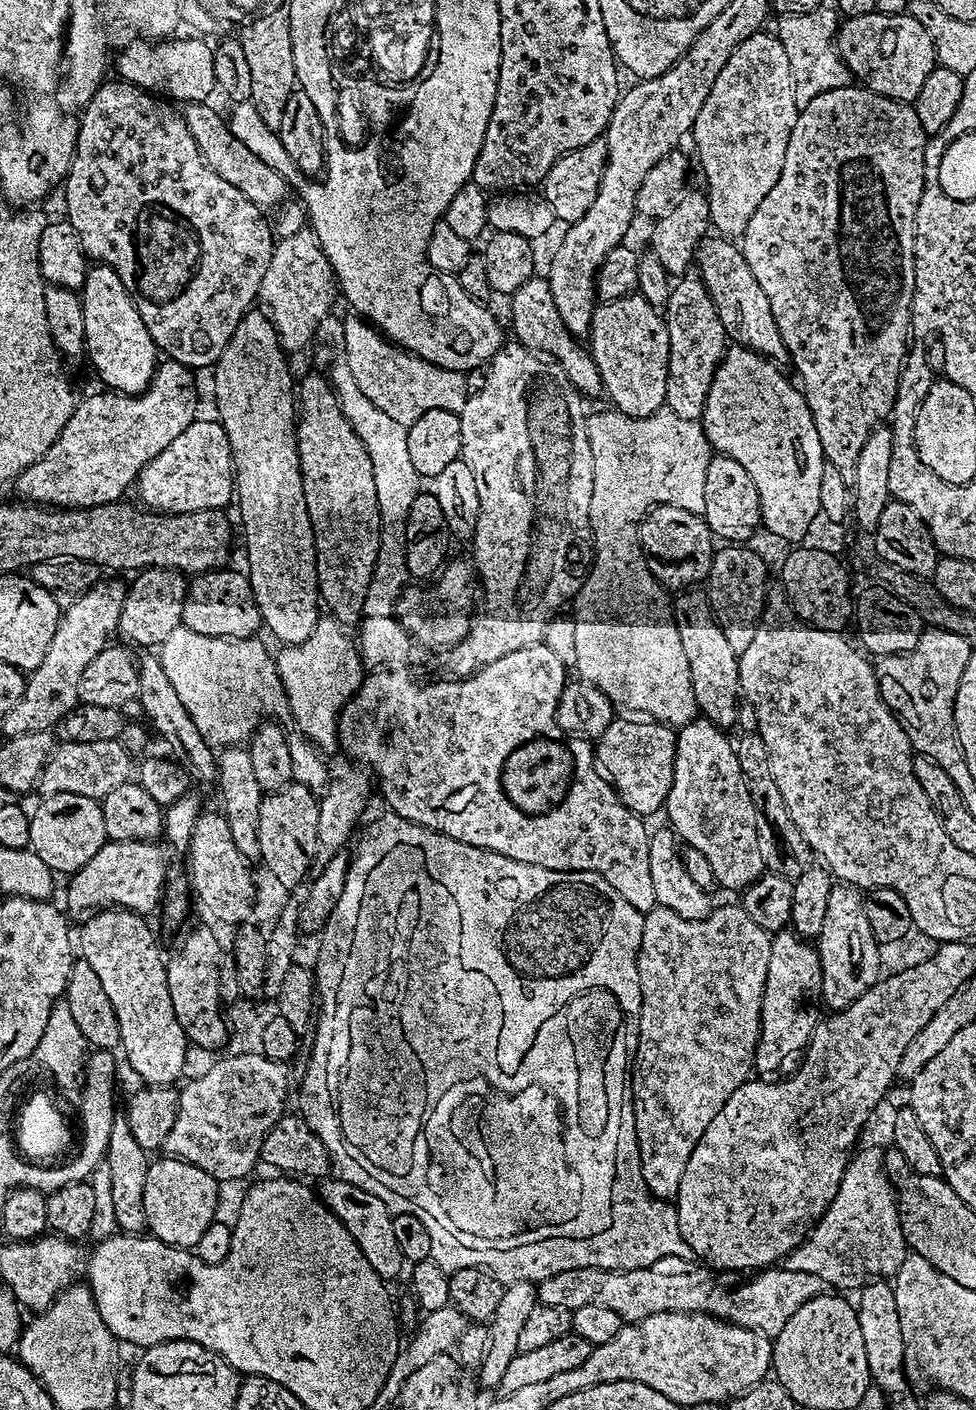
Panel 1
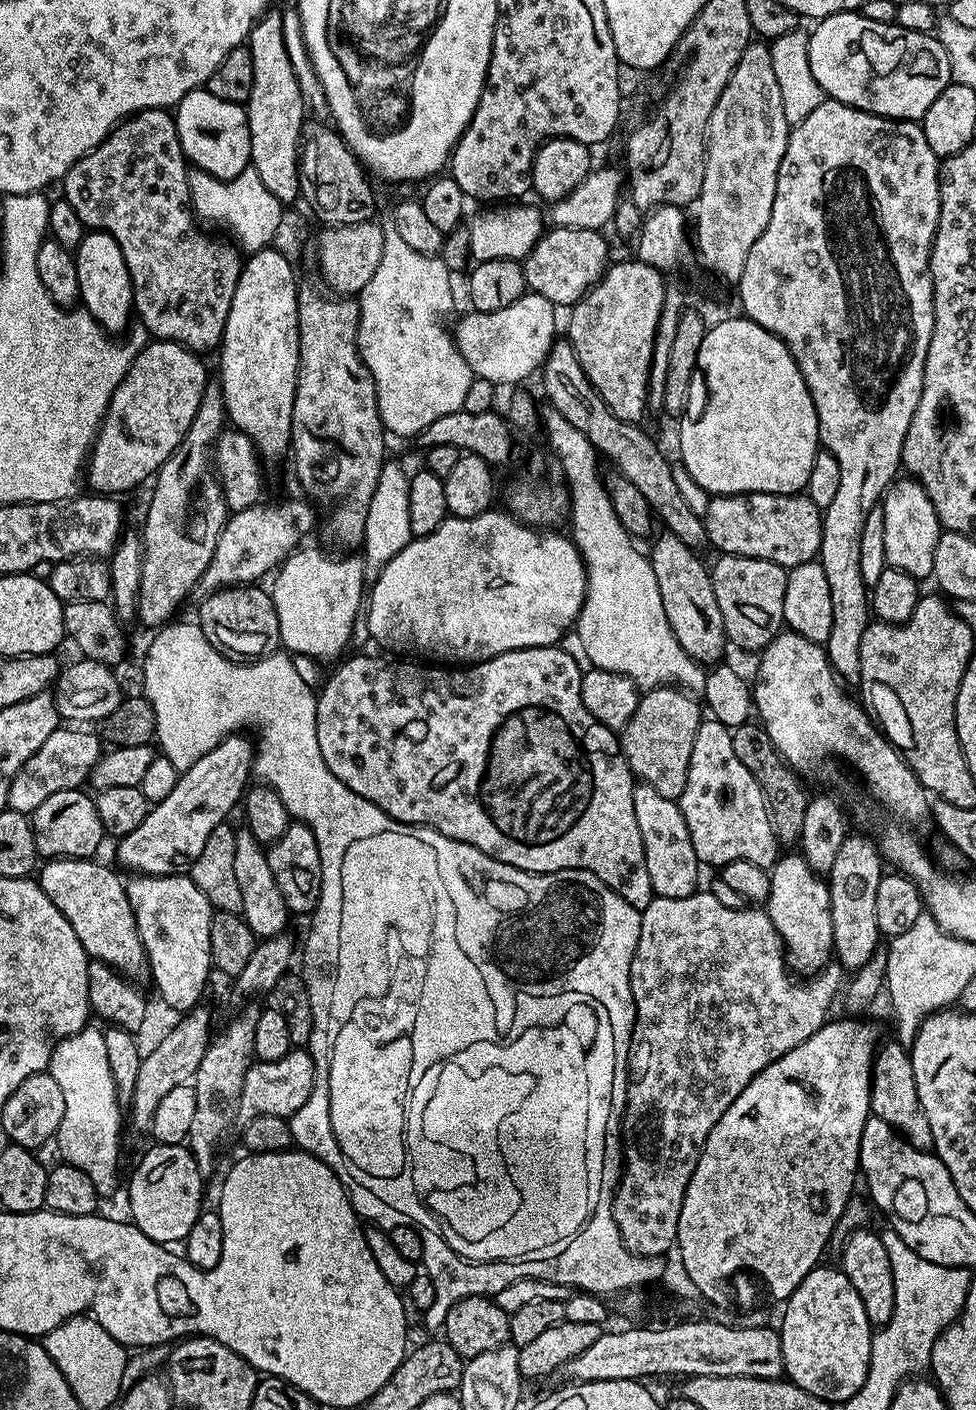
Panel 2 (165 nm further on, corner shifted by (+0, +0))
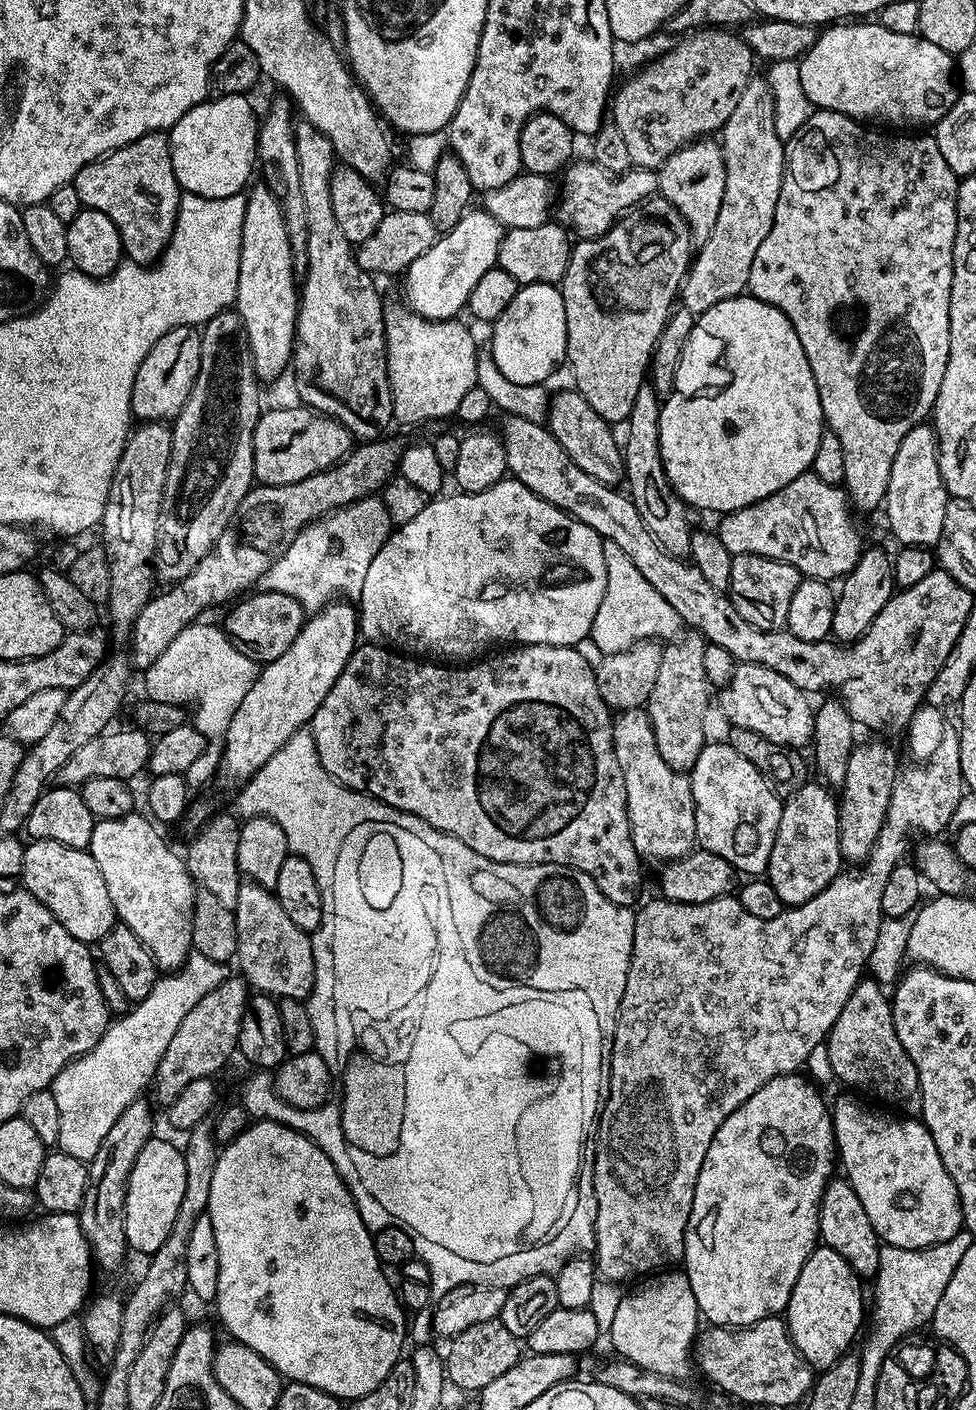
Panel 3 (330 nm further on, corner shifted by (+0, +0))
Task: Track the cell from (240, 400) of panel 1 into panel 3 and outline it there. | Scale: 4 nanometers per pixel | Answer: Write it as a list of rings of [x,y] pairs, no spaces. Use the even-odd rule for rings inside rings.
[[[257,184],[257,188],[253,187],[246,196],[234,311],[244,323],[257,381],[265,382],[278,379],[283,372],[285,375],[292,358],[296,342],[298,280],[294,275],[290,238],[286,238],[286,222],[280,209],[280,199],[267,184]]]

